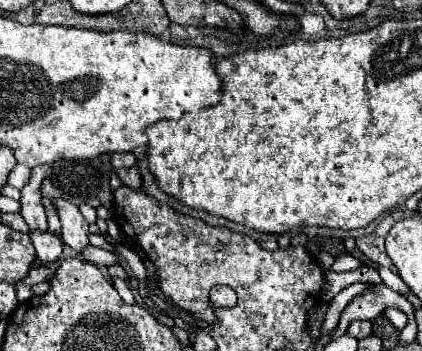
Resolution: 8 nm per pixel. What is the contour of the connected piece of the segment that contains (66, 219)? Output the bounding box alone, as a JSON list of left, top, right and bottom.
[55,200,89,252]

